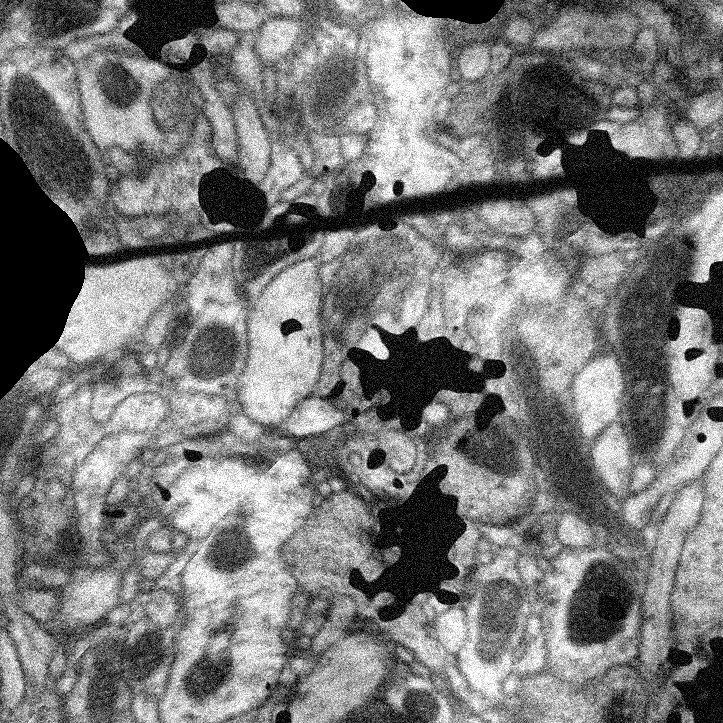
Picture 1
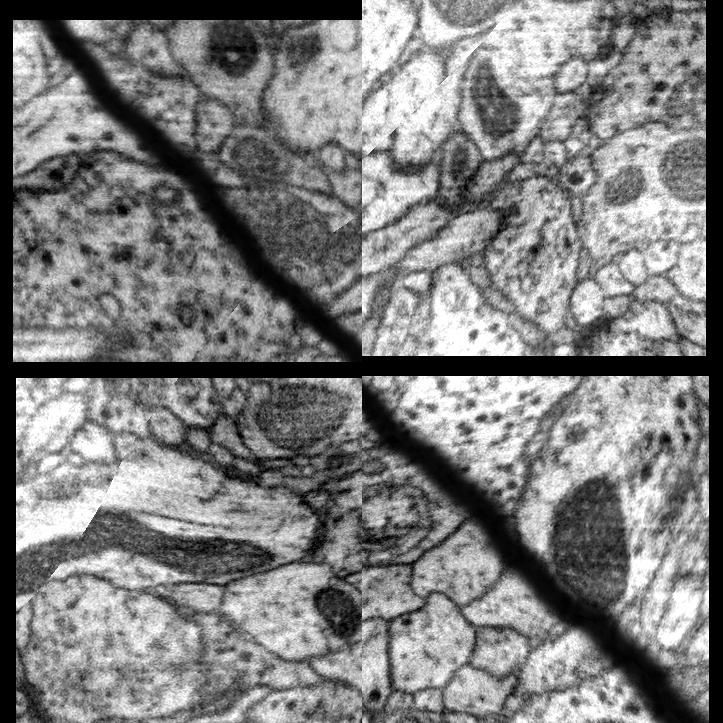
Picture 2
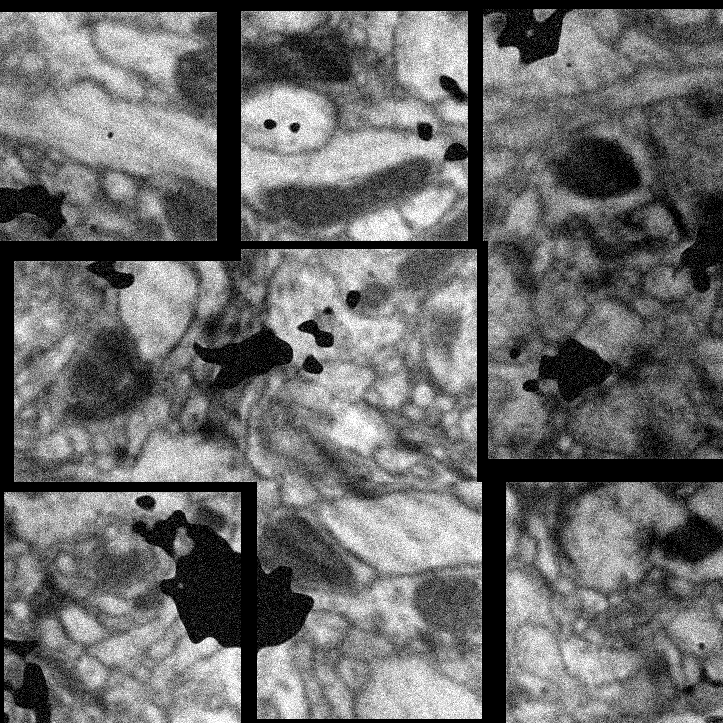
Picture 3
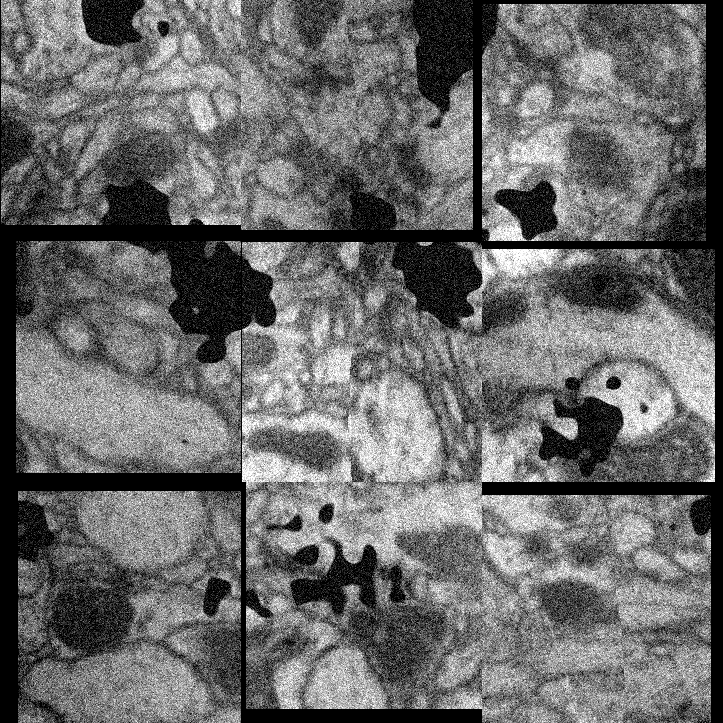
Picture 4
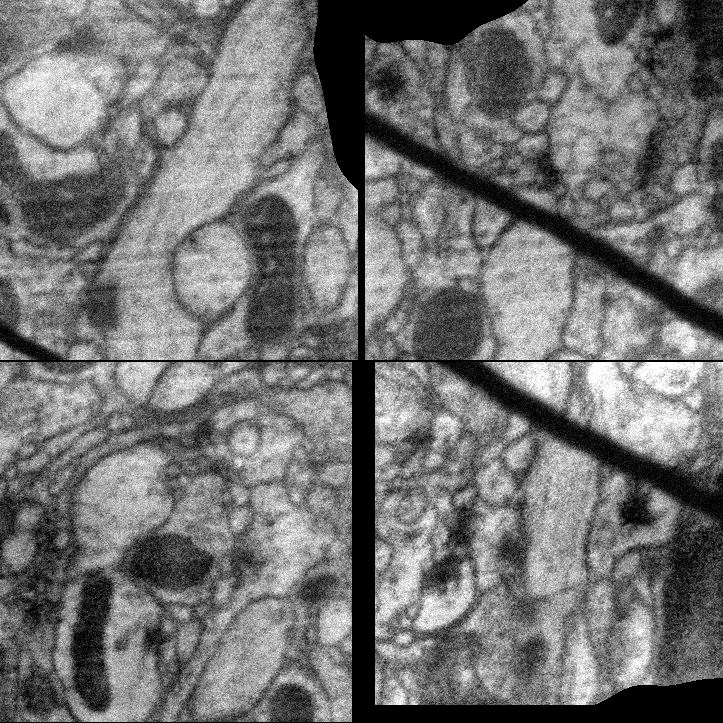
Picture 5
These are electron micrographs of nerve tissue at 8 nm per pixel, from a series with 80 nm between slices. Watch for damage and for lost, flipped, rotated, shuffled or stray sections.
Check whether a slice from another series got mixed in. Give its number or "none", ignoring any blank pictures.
2

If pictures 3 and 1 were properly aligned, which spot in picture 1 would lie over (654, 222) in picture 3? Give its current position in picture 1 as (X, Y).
(535, 651)

